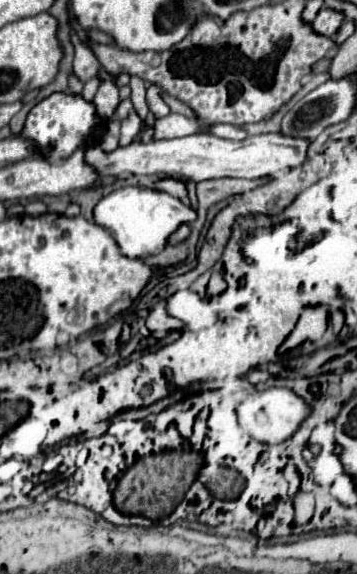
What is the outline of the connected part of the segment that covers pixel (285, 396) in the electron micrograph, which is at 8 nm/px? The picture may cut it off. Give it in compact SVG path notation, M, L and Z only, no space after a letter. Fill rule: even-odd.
M271 387L271 389L265 389L261 391L259 395L243 401L239 407L237 407L237 417L239 417L239 423L247 429L247 433L261 441L261 443L269 443L269 445L275 445L275 443L281 443L285 439L289 439L301 425L301 421L309 415L309 405L297 397L291 389L285 389L285 387Z

